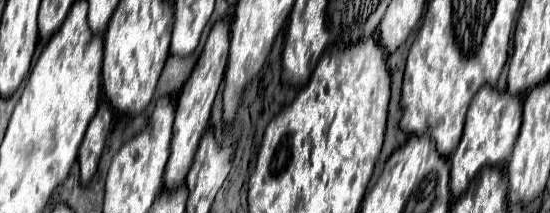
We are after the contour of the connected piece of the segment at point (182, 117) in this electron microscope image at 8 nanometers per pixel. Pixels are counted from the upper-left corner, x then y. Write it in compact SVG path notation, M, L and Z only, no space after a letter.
M219 19L215 21L203 53L191 73L191 77L187 79L187 83L183 85L179 97L177 97L177 109L175 109L175 123L173 123L173 137L171 137L171 157L167 161L165 167L165 187L167 189L175 189L185 181L185 175L191 167L193 155L197 151L199 139L207 129L209 123L209 115L211 115L211 105L213 99L217 95L217 89L223 81L223 73L225 73L225 65L227 65L227 51L229 51L229 21L227 19Z

